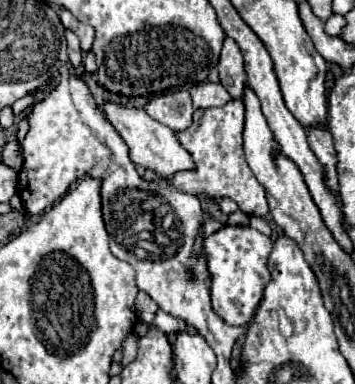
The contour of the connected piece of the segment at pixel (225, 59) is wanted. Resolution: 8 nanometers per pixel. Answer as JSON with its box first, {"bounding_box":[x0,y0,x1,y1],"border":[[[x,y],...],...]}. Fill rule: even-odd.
{"bounding_box":[218,37,248,99],"border":[[[226,37],[226,41],[224,41],[218,71],[220,71],[220,83],[232,95],[232,99],[242,99],[244,89],[248,85],[246,71],[244,71],[244,59],[242,59],[242,53],[240,53],[236,41],[230,37]]]}

